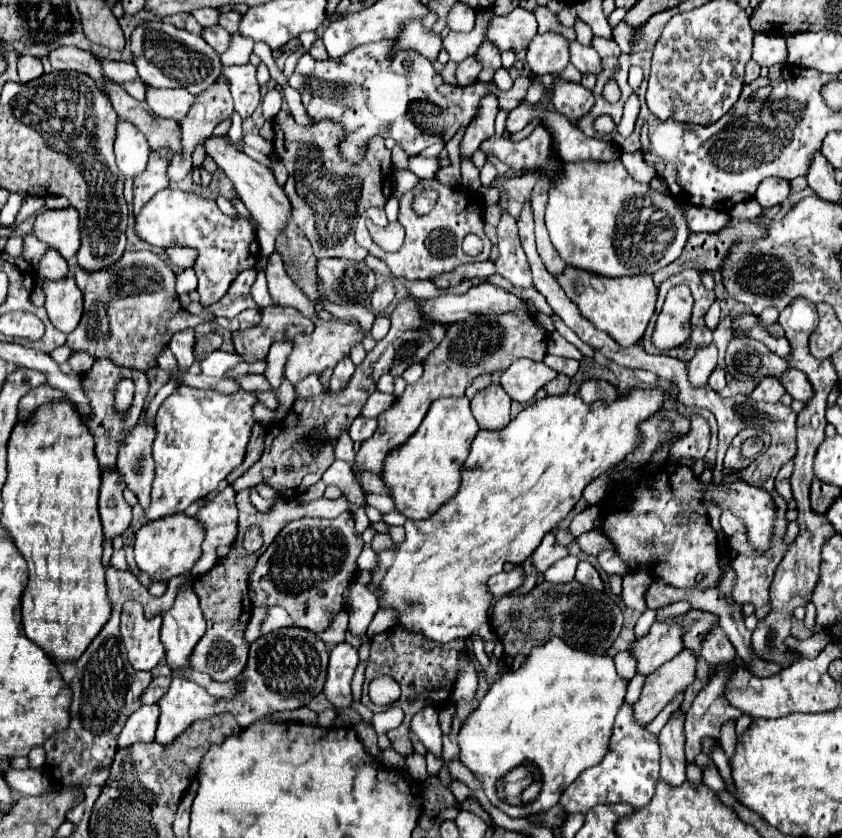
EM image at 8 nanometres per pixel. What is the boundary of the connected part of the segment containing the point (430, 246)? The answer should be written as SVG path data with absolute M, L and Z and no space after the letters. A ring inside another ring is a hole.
M432 178L432 180L420 180L416 184L414 190L410 190L400 196L400 214L398 214L400 224L404 226L404 244L400 246L398 252L390 254L384 252L382 248L374 246L370 250L372 256L384 260L390 268L390 272L396 278L406 278L406 280L430 280L436 274L442 272L450 272L456 266L464 264L464 262L484 262L490 258L490 240L484 234L484 204L482 200L472 192L468 192L466 188L462 188L460 184L456 186L446 186L440 180ZM422 188L436 188L438 190L438 202L434 206L434 210L426 216L416 216L412 210L412 200L418 192L422 192ZM466 234L476 234L484 240L484 252L476 258L466 256L462 252L462 240Z

